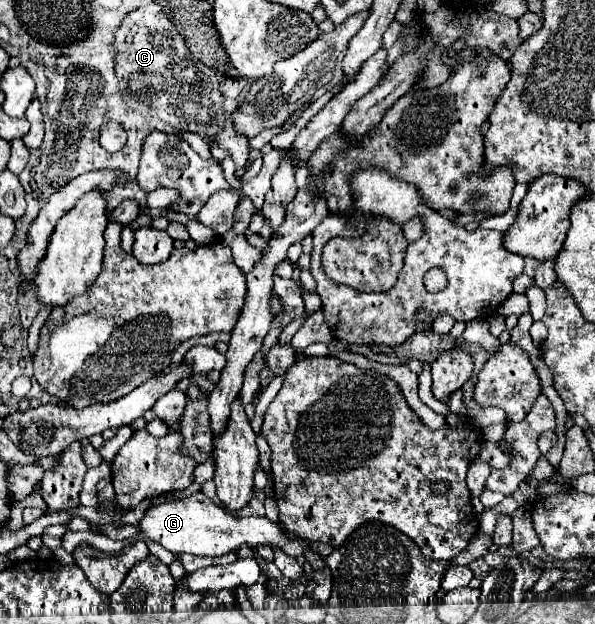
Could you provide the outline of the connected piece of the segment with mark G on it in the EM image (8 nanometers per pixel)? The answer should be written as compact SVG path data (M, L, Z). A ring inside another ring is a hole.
M194 492L192 496L188 496L184 500L172 500L172 502L162 502L162 504L152 506L146 512L146 516L140 520L140 528L142 528L144 536L162 544L172 554L190 552L196 556L222 556L222 554L228 554L228 552L234 552L236 548L240 548L240 544L248 544L250 548L260 546L260 544L280 546L286 554L290 554L294 558L308 552L306 542L288 540L282 534L282 528L278 524L270 522L268 518L264 518L264 516L250 516L250 518L230 516L222 506L214 504L202 492Z

